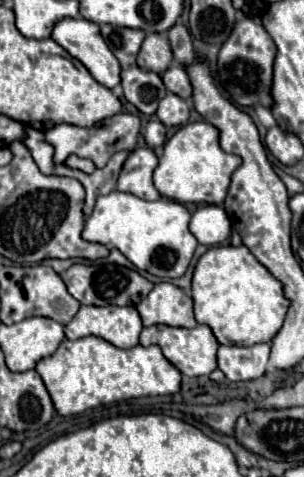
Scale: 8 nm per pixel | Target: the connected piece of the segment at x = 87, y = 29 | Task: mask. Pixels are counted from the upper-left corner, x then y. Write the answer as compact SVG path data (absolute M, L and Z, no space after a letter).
M62 18L52 26L52 40L58 42L72 58L80 60L90 70L90 74L106 88L114 88L120 82L120 62L104 42L98 24L86 18Z

